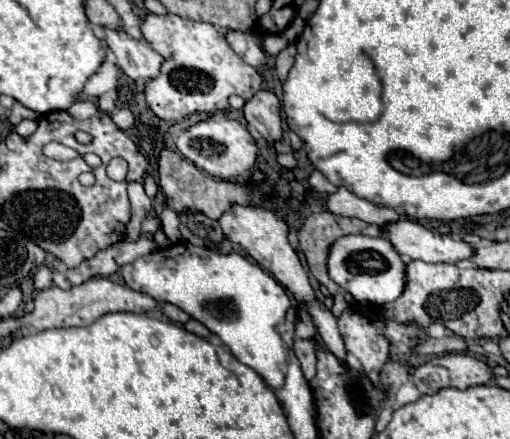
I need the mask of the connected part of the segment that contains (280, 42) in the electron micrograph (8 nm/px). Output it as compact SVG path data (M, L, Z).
M282 34L262 36L262 38L260 38L260 42L262 42L264 52L266 52L268 56L272 56L272 58L276 58L276 54L278 54L282 48L286 48L286 46L288 46L288 40L286 40Z

